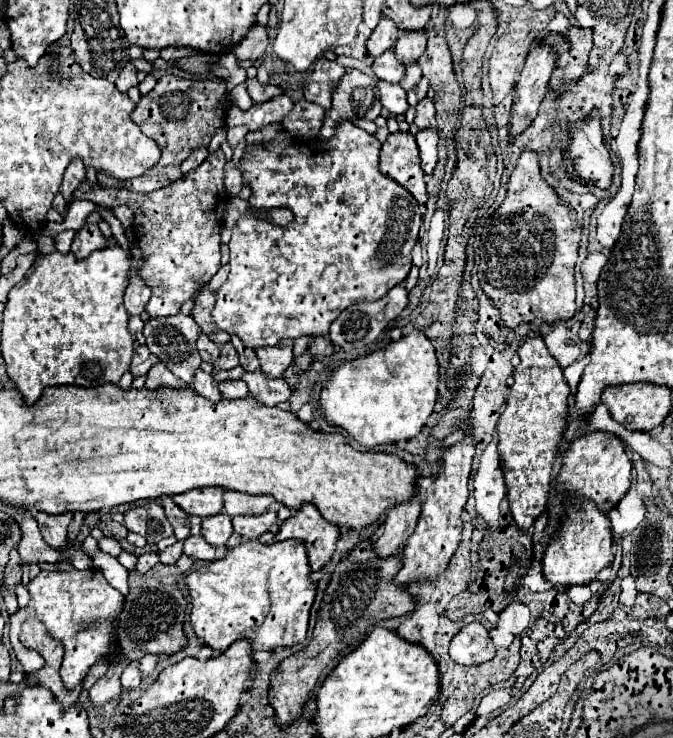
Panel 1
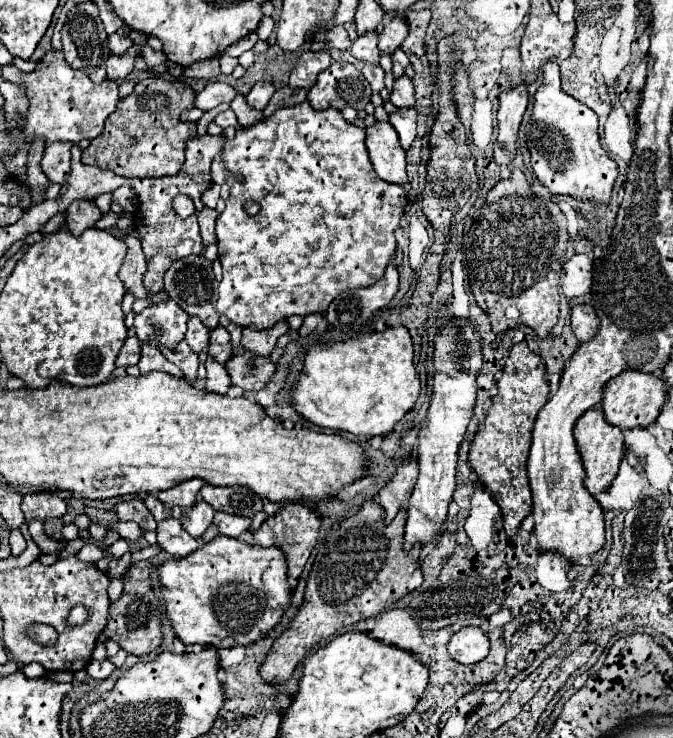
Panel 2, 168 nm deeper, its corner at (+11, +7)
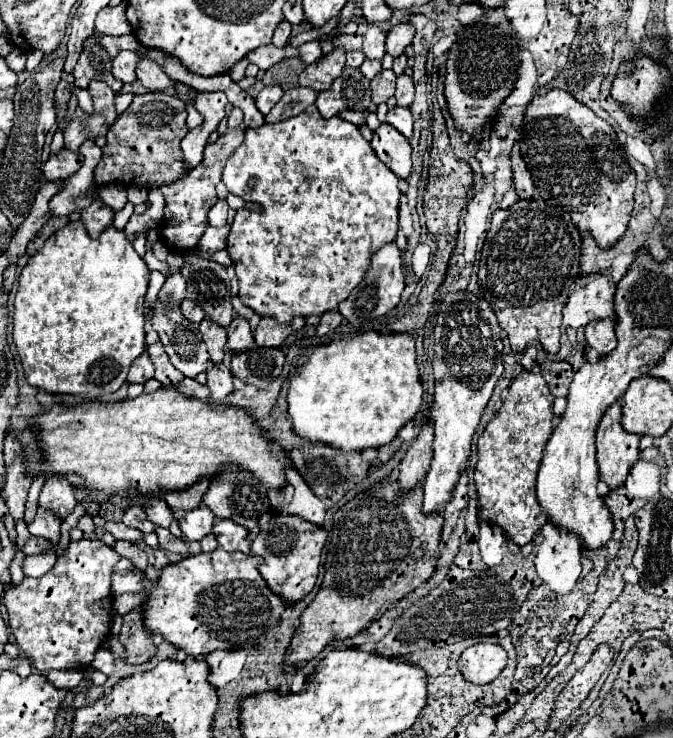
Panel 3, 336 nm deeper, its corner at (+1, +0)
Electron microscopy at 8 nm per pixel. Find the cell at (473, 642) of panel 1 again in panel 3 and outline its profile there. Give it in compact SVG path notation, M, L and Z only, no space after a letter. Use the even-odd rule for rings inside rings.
M479 643L467 647L459 657L461 675L475 685L491 683L505 669L505 665L507 665L505 649L493 643Z

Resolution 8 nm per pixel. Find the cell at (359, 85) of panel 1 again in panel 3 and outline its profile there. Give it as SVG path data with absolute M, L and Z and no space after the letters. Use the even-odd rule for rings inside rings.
M345 67L343 73L331 83L331 87L317 95L317 109L321 117L329 119L337 113L351 109L351 111L365 111L371 103L371 89L369 79L359 71Z

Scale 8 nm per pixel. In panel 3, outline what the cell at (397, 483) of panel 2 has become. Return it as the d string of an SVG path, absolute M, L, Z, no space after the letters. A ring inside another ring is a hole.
M427 421L399 465L401 471L399 485L403 491L411 491L417 483L425 479L431 465L431 455L433 455L433 427L431 421Z

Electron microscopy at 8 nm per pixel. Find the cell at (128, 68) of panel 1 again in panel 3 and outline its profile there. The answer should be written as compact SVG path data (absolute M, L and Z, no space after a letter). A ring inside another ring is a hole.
M119 51L117 57L113 59L113 77L123 81L123 83L133 83L135 81L135 65L139 63L139 55L133 51Z

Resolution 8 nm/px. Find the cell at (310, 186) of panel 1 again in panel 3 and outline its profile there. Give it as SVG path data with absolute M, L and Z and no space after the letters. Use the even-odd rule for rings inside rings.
M315 105L295 119L245 129L245 139L227 159L221 181L229 193L259 205L257 211L239 209L227 237L227 251L239 279L239 299L259 315L271 315L279 323L337 309L363 279L371 251L395 241L401 197L397 175L379 161L357 125L339 117L323 119Z

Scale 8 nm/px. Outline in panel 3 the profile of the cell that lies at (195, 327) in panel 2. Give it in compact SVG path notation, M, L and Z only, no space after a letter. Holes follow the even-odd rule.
M205 317L201 323L199 323L199 331L203 335L203 341L207 345L207 351L209 351L209 357L213 363L221 363L223 361L223 355L225 355L225 343L227 343L227 331L213 323L209 317Z

